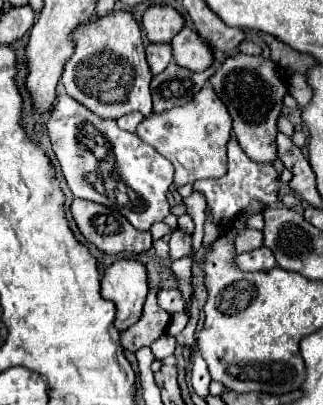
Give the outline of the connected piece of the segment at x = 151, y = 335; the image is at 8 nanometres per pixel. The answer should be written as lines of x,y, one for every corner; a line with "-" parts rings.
160,286
150,288
140,320
136,324
132,324
130,328
122,330
122,346
128,352
136,352
144,346
150,346
154,340
158,340
162,334
166,334
170,314
166,310
162,310
156,302
156,294
160,290
162,290

